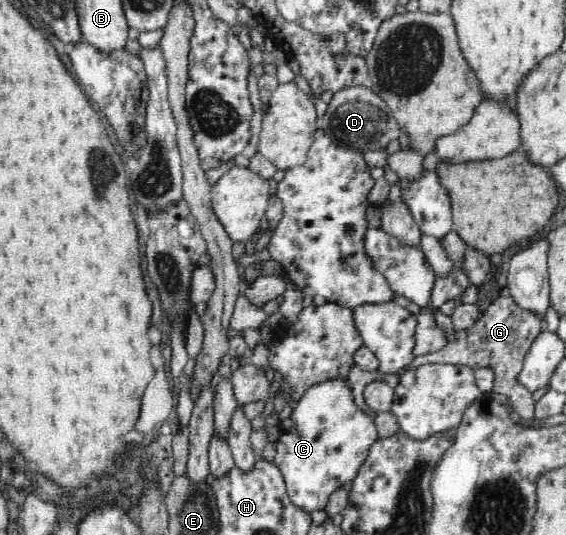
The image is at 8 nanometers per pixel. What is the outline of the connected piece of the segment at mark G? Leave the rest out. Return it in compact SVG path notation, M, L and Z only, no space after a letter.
M500 296L485 310L470 329L456 331L454 340L447 342L441 350L430 354L417 356L412 364L402 368L394 374L401 375L406 369L421 364L461 364L474 370L490 367L494 373L493 391L508 396L513 405L514 412L528 420L535 416L536 402L532 398L532 391L526 389L518 376L522 372L523 361L531 345L538 335L545 329L544 320L537 312L519 308L512 296Z

